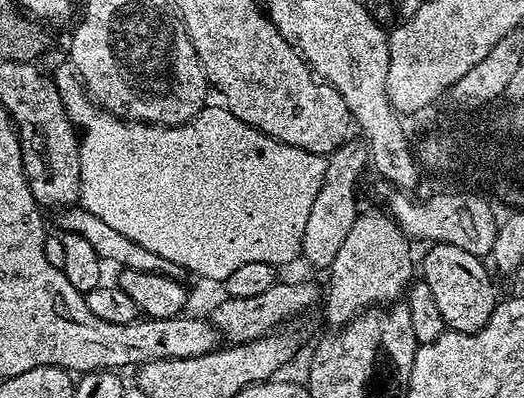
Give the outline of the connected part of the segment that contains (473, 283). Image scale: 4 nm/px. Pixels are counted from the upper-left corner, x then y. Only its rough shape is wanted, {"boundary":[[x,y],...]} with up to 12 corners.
{"boundary":[[427,248],[422,280],[445,327],[478,332],[498,301],[485,259]]}

